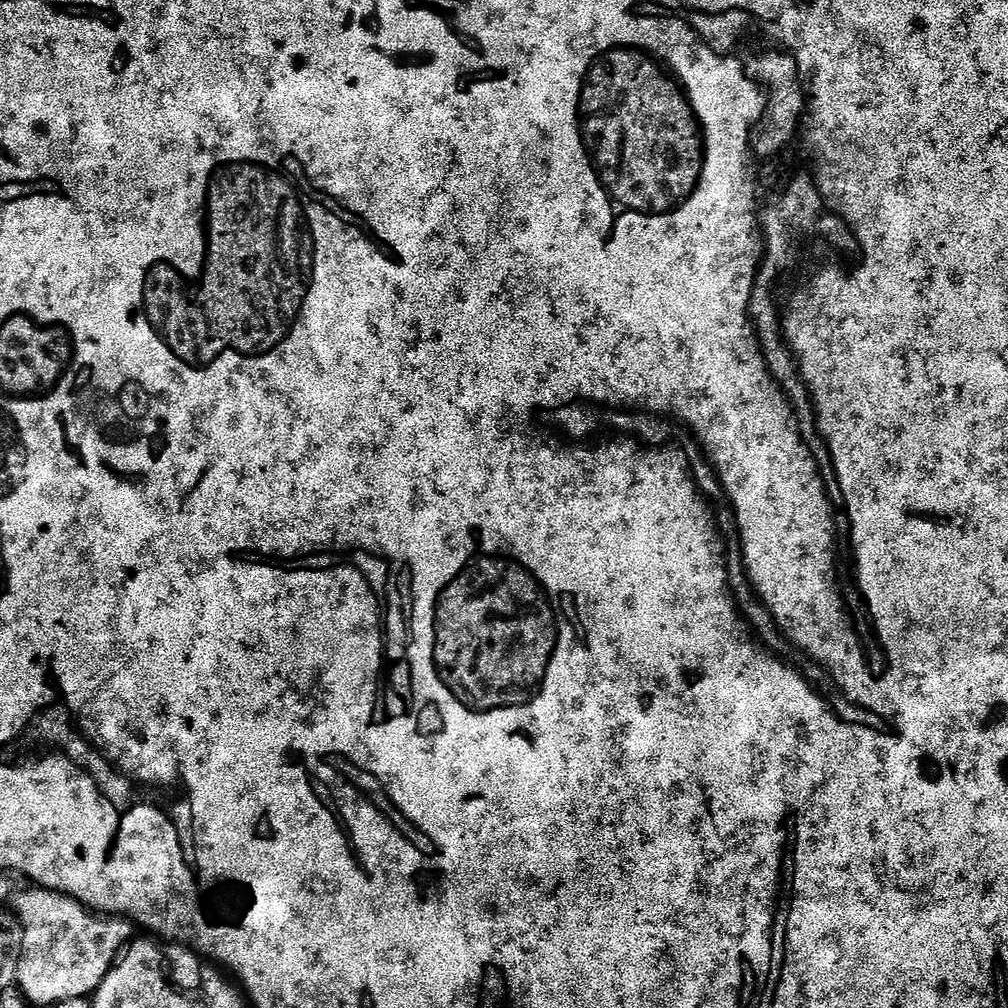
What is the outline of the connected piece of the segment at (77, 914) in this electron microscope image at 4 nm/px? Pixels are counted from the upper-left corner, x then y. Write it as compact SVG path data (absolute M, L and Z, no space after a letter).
M35 886L28 887L28 890L21 889L17 891L15 896L10 902L11 909L15 916L19 916L21 924L24 927L24 954L19 958L19 972L16 975L17 987L22 989L24 996L27 998L29 1005L36 1006L56 1006L62 1001L81 1000L91 997L97 990L98 986L105 980L106 974L112 968L121 952L128 946L129 942L135 937L134 931L136 926L131 921L124 919L124 917L102 917L97 913L92 912L91 909L86 908L78 901L70 898L69 896L62 895L58 891L50 891L48 888L37 888Z

